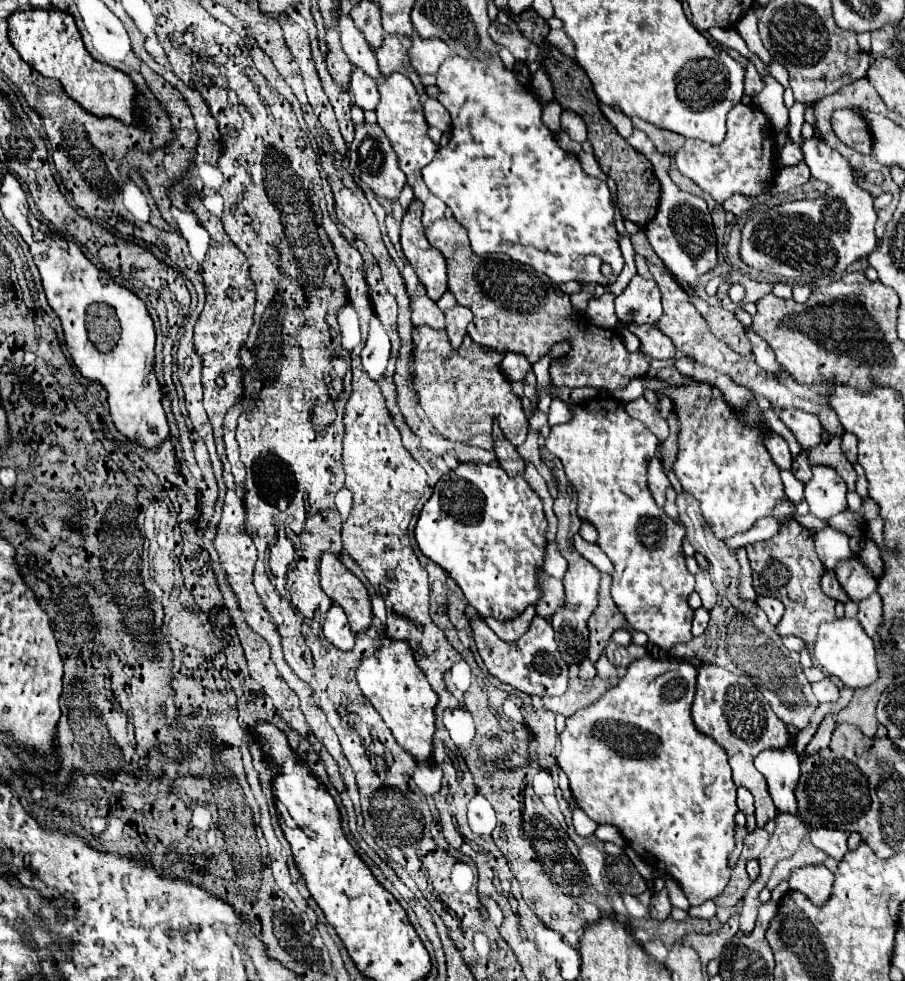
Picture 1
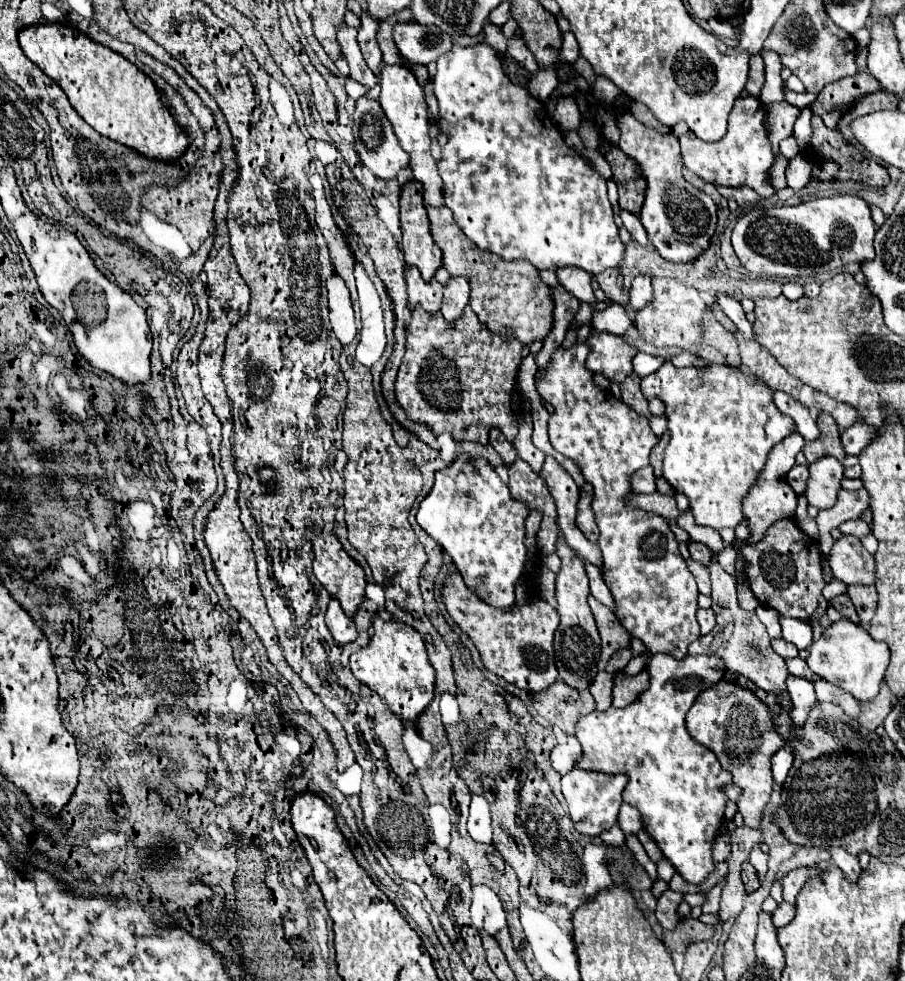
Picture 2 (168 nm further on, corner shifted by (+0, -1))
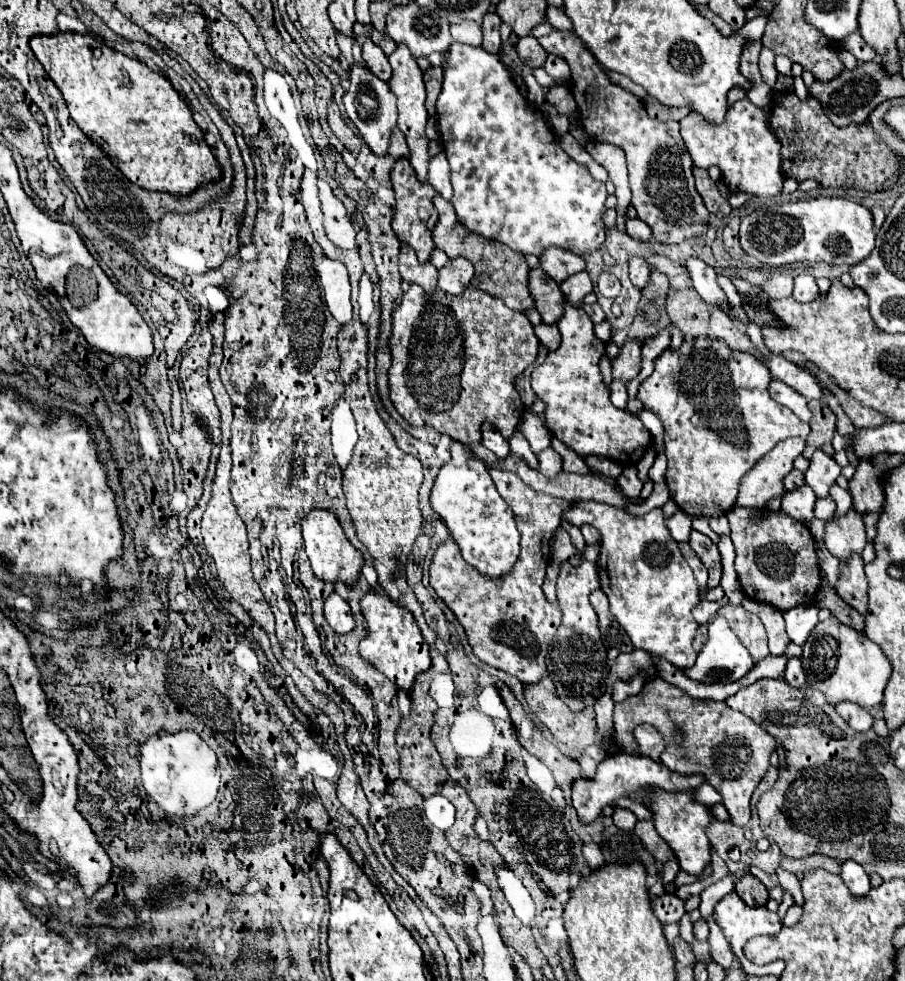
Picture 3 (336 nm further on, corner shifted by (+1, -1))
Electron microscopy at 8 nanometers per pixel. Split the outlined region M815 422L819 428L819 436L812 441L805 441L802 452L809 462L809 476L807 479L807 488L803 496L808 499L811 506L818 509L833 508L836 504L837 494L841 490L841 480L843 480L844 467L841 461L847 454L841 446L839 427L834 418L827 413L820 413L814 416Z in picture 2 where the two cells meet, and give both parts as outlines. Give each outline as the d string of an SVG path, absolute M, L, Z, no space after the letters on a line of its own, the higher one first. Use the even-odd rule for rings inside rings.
M827 413L814 416L819 428L819 436L812 441L805 441L802 452L809 464L818 461L820 457L832 456L839 461L844 460L847 454L841 446L839 427L834 418Z
M832 456L820 457L808 467L807 488L803 496L811 506L818 509L833 508L837 494L841 490L844 467L841 461Z

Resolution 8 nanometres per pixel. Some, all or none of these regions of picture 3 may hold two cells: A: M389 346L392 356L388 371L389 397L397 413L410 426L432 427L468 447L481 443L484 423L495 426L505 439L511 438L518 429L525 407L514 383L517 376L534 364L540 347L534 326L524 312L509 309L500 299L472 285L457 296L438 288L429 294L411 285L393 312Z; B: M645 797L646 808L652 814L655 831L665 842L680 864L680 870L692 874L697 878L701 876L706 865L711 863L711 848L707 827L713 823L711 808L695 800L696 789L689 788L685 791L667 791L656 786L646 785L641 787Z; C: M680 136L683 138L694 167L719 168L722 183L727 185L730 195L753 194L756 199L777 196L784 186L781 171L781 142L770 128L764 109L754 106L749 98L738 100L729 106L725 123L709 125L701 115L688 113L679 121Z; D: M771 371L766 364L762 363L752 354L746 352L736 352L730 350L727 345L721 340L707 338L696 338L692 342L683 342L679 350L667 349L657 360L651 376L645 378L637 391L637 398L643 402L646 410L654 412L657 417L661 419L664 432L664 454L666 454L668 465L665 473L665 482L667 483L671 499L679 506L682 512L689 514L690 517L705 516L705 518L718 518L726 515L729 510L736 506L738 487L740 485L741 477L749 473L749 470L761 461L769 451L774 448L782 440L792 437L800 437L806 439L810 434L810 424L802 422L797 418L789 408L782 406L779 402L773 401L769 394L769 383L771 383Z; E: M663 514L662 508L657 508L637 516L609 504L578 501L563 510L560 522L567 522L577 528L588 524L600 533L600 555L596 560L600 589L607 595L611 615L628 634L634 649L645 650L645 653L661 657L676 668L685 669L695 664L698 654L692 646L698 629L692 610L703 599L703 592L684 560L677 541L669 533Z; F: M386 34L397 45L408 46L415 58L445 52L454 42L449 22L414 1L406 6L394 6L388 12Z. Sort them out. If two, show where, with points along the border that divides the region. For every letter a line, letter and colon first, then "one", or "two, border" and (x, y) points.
A: one
B: one
C: one
D: one
E: one
F: one

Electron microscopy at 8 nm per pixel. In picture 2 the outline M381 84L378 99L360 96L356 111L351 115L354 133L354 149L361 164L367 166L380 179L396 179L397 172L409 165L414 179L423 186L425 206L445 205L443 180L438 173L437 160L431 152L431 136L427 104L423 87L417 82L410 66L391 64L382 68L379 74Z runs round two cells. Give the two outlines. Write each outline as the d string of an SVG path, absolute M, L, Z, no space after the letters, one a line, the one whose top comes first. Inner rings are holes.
M391 64L382 68L379 74L381 84L380 103L389 118L390 123L398 137L398 143L408 153L409 167L413 170L414 179L423 186L423 204L425 206L445 205L443 195L443 180L438 173L437 160L431 152L431 136L428 120L427 104L423 87L417 82L410 66Z
M364 95L355 101L356 111L351 115L351 118L354 138L356 138L354 149L358 154L359 162L367 166L377 178L384 180L396 179L397 172L409 165L410 157L398 143L398 137L389 118L384 113L380 99L373 100Z

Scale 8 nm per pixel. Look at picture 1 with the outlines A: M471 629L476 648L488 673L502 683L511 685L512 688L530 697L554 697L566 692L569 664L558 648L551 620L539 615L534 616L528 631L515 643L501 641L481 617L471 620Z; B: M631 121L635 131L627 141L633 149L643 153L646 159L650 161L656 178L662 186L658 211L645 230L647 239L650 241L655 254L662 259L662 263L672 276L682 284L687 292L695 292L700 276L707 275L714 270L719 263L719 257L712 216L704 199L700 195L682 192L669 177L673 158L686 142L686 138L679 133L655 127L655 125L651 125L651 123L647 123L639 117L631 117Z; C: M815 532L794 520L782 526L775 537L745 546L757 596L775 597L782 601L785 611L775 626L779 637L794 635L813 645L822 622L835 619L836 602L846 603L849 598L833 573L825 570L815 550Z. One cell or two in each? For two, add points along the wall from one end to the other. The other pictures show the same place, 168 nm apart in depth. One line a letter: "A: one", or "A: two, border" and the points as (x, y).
A: one
B: two, border (635, 129), (641, 130), (660, 152), (672, 158)
C: two, border (825, 570), (821, 574), (819, 581), (820, 588), (826, 595), (831, 596), (836, 601)

